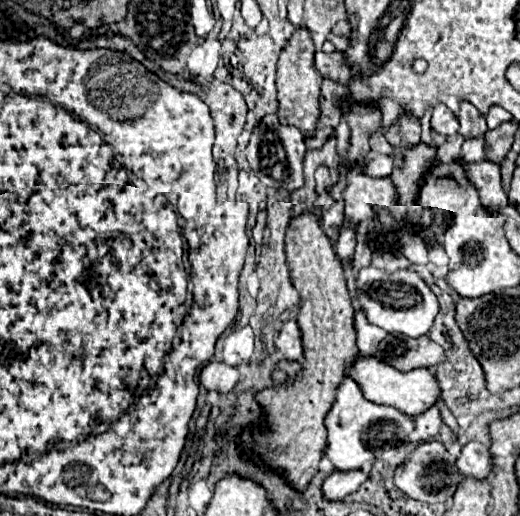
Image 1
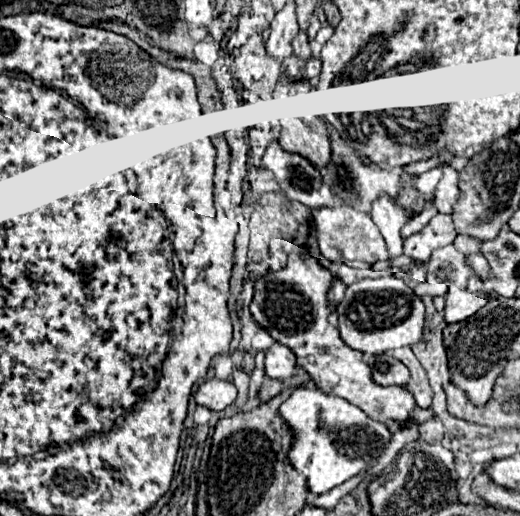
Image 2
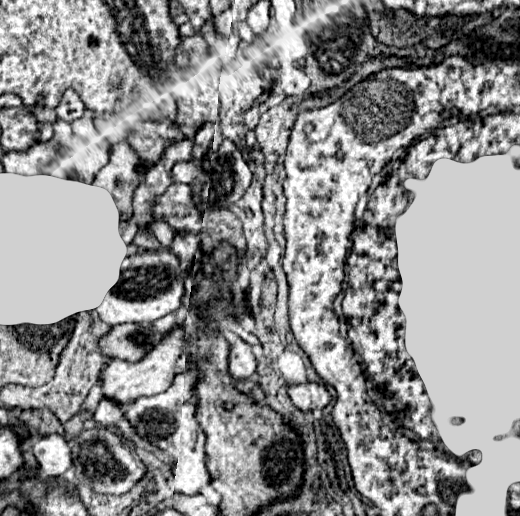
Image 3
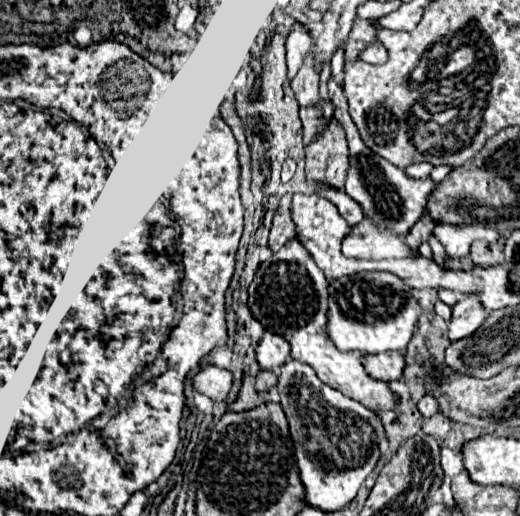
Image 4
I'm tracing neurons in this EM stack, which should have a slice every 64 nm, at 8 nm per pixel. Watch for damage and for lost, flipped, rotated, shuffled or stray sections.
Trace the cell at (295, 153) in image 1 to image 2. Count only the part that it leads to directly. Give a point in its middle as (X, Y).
(299, 180)

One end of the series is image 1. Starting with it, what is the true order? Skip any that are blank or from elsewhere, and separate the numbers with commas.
1, 3, 2, 4

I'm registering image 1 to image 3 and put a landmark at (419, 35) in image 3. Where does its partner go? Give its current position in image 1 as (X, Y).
(77, 15)

